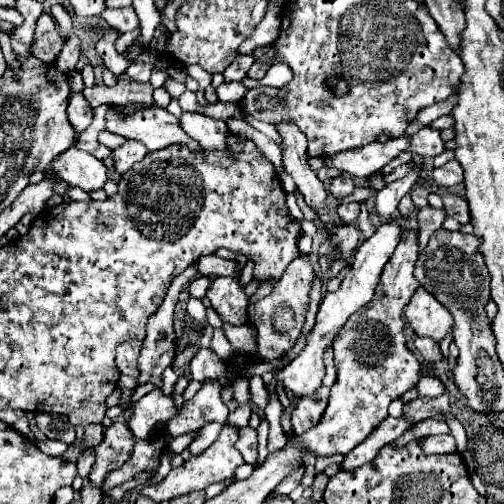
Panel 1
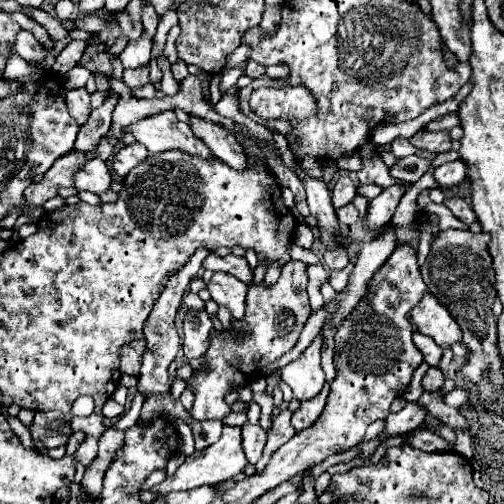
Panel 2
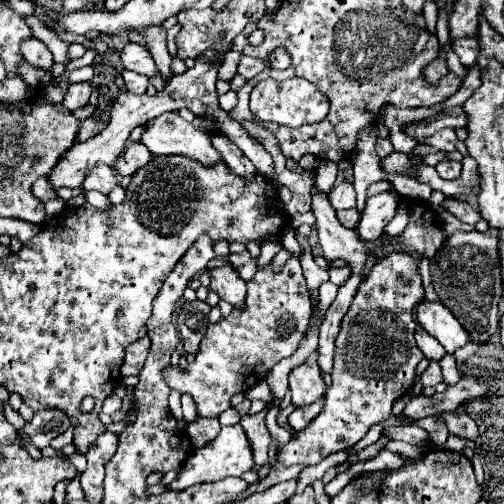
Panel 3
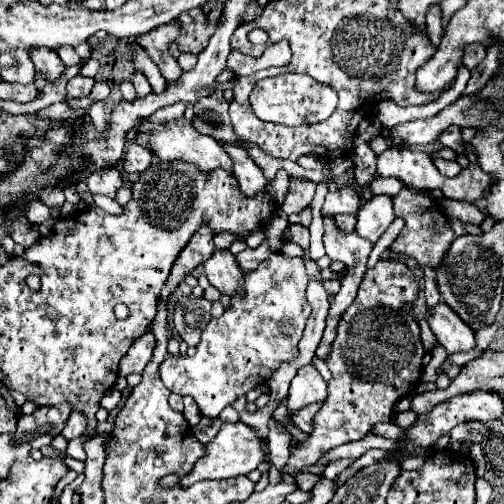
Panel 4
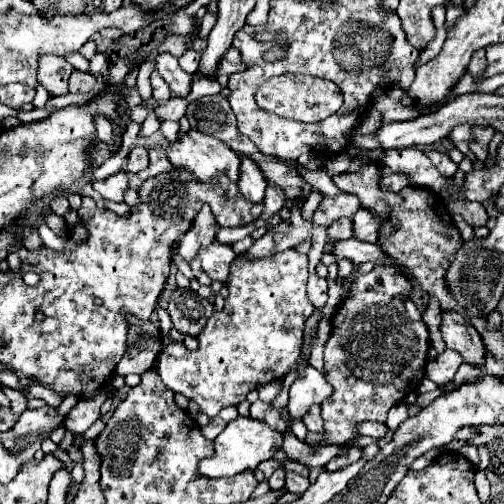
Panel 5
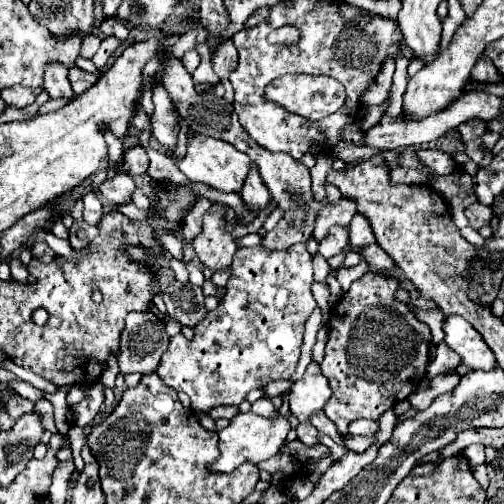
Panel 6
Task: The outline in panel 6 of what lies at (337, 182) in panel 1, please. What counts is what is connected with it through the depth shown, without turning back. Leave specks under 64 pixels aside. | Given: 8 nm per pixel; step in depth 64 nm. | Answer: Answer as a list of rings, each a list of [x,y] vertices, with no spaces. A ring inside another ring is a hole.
[[[342,198],[336,204],[326,202],[324,212],[320,212],[320,220],[316,220],[316,228],[314,228],[312,238],[316,242],[322,242],[328,236],[328,230],[332,226],[344,226],[346,228],[350,224],[354,212],[356,212],[356,204],[352,200]]]

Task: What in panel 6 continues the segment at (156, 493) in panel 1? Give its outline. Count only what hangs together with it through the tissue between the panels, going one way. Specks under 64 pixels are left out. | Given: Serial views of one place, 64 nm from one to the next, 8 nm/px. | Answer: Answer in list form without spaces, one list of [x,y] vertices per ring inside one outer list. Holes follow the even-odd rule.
[[[280,410],[274,412],[272,418],[264,418],[260,414],[252,414],[252,412],[244,412],[244,414],[238,414],[230,420],[228,428],[220,430],[218,436],[220,436],[220,458],[216,460],[216,464],[212,464],[210,468],[214,472],[232,472],[234,468],[238,468],[244,460],[252,460],[254,464],[262,462],[262,460],[268,460],[272,456],[278,454],[282,442],[286,440],[286,434],[290,430],[290,422],[284,414],[280,414]]]

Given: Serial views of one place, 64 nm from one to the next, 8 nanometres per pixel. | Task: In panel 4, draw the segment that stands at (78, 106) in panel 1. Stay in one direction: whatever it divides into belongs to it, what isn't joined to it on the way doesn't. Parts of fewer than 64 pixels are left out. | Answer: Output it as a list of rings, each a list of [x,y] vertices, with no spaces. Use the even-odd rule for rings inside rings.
[[[76,74],[74,78],[68,80],[68,86],[66,86],[66,92],[68,96],[88,96],[92,86],[94,86],[94,78],[86,78],[82,74]]]

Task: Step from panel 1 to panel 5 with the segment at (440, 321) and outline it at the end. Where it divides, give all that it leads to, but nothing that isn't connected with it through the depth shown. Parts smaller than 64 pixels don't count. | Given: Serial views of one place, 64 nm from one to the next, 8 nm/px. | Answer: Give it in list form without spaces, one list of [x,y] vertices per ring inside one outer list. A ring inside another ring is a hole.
[[[442,312],[442,338],[450,350],[456,350],[466,364],[484,366],[486,346],[478,330],[458,312]]]

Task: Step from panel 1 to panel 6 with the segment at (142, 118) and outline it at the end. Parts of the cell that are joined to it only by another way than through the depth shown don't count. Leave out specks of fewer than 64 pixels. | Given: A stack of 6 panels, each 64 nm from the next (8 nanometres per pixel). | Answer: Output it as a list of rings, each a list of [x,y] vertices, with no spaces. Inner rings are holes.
[[[194,134],[192,138],[188,138],[188,152],[186,158],[178,164],[178,168],[194,182],[206,182],[212,188],[220,190],[220,192],[240,192],[248,174],[250,174],[250,166],[252,160],[250,156],[246,156],[244,152],[236,150],[232,144],[224,142],[224,140],[216,140],[216,138],[208,138],[208,136],[200,136]]]

